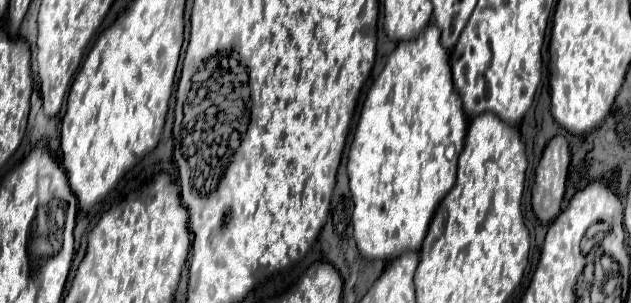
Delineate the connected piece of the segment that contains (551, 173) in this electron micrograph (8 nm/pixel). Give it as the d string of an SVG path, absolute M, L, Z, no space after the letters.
M563 135L553 137L535 169L535 185L531 189L531 205L543 223L551 223L559 211L565 193L565 179L569 167L569 145Z

